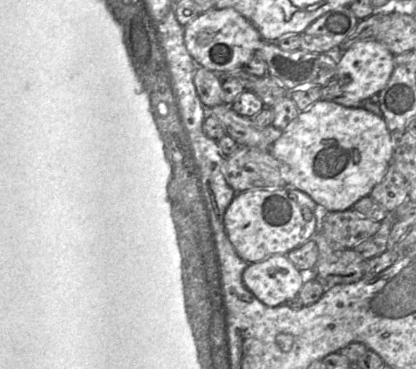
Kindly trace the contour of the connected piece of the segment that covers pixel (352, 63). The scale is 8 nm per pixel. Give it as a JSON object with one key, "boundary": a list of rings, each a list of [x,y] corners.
{"boundary":[[[375,38],[354,43],[338,59],[336,79],[340,82],[344,95],[350,99],[365,101],[377,95],[388,83],[394,69],[394,54]]]}

